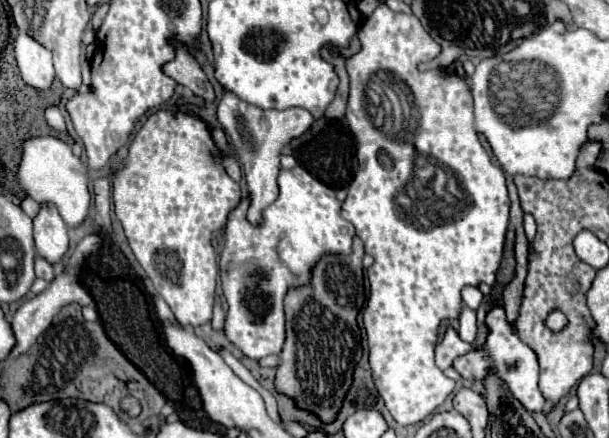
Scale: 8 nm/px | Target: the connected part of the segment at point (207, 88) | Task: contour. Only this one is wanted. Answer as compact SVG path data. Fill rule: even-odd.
M174 41L172 43L174 51L176 51L176 57L168 63L164 63L162 71L172 77L176 83L188 87L194 95L202 97L204 101L212 103L214 101L214 87L212 83L208 81L206 73L202 71L202 67L198 65L198 61L194 59L194 55L190 53L190 49L186 45L182 45L180 41Z

